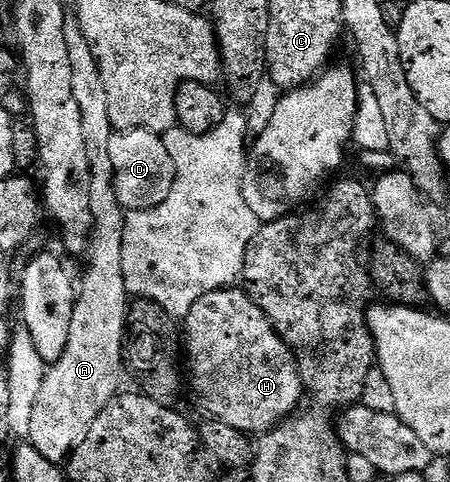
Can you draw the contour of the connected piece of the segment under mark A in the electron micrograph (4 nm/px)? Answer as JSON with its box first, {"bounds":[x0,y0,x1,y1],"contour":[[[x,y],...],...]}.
{"bounds":[28,16,131,464],"contour":[[[69,16],[65,19],[65,35],[67,36],[67,56],[71,60],[71,88],[75,91],[75,100],[79,100],[79,116],[83,116],[83,140],[87,144],[87,160],[91,160],[91,216],[93,217],[93,237],[89,240],[89,253],[85,266],[85,279],[80,279],[79,293],[77,295],[77,303],[75,304],[75,312],[71,316],[71,336],[67,336],[67,348],[63,352],[63,356],[59,356],[59,360],[52,363],[45,371],[45,379],[43,380],[43,388],[39,388],[39,397],[35,400],[35,408],[31,415],[31,432],[29,433],[28,441],[35,449],[43,455],[47,460],[61,464],[68,459],[78,444],[84,440],[86,432],[91,428],[91,424],[95,424],[95,416],[99,416],[99,412],[103,412],[103,408],[107,408],[107,404],[116,398],[119,393],[117,385],[121,382],[121,366],[123,370],[123,359],[127,354],[127,323],[129,321],[129,307],[131,305],[131,295],[125,277],[123,276],[123,228],[125,227],[126,210],[119,204],[119,196],[115,196],[115,176],[111,168],[111,136],[114,134],[114,128],[111,124],[111,115],[107,104],[107,88],[103,88],[103,76],[99,72],[99,64],[93,55],[91,44],[87,44],[87,40],[81,26],[77,23],[76,17]]]}

